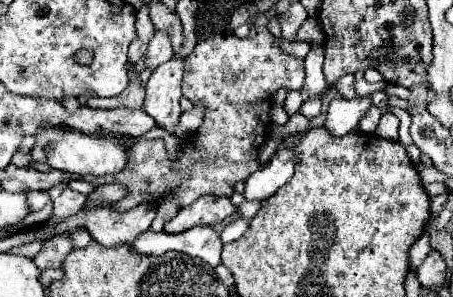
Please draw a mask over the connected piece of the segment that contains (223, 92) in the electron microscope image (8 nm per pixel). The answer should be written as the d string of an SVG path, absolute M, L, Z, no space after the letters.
M250 26L248 38L234 34L216 34L196 44L186 58L184 96L192 104L204 106L200 128L188 136L178 158L172 158L164 140L142 140L128 148L126 168L112 176L86 176L88 184L100 186L118 182L128 188L126 196L108 204L116 212L128 212L150 196L156 204L170 198L180 206L192 204L204 194L232 196L234 182L246 180L260 168L258 150L266 140L272 97L278 88L300 90L304 84L304 60L280 50L268 26Z

